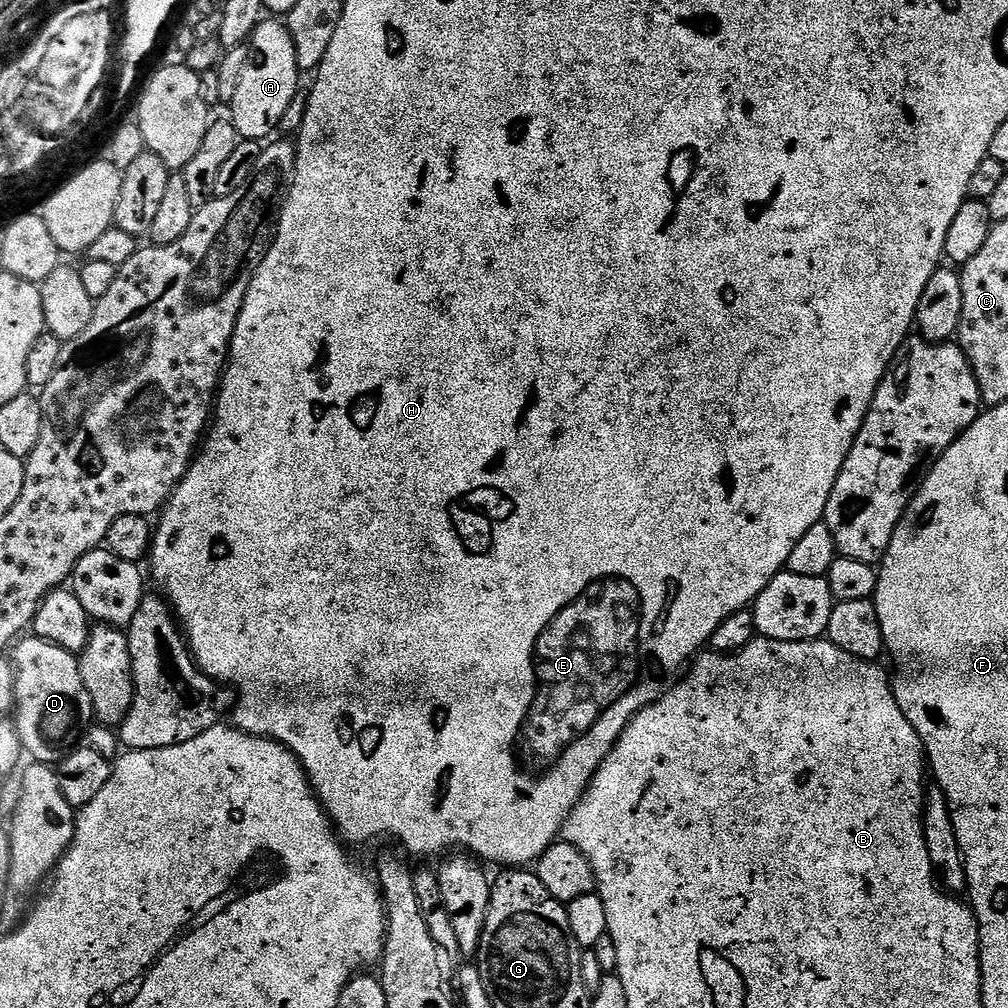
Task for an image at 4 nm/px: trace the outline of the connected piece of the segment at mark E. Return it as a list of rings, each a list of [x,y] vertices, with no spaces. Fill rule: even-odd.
[[[620,572],[592,576],[568,604],[560,604],[560,608],[544,620],[544,628],[540,628],[536,640],[532,640],[532,700],[528,700],[524,720],[520,720],[520,728],[516,728],[516,736],[512,736],[512,748],[508,748],[508,752],[512,752],[512,768],[516,768],[524,780],[540,784],[540,780],[548,780],[548,776],[564,764],[564,756],[568,756],[580,740],[588,740],[592,728],[596,728],[624,696],[632,696],[640,684],[648,684],[652,676],[668,676],[668,689],[674,687],[682,673],[677,668],[672,668],[672,672],[656,668],[656,660],[652,660],[648,652],[652,652],[652,648],[648,648],[648,632],[644,632],[644,592],[640,592],[640,584],[628,580],[628,576],[620,576]]]

